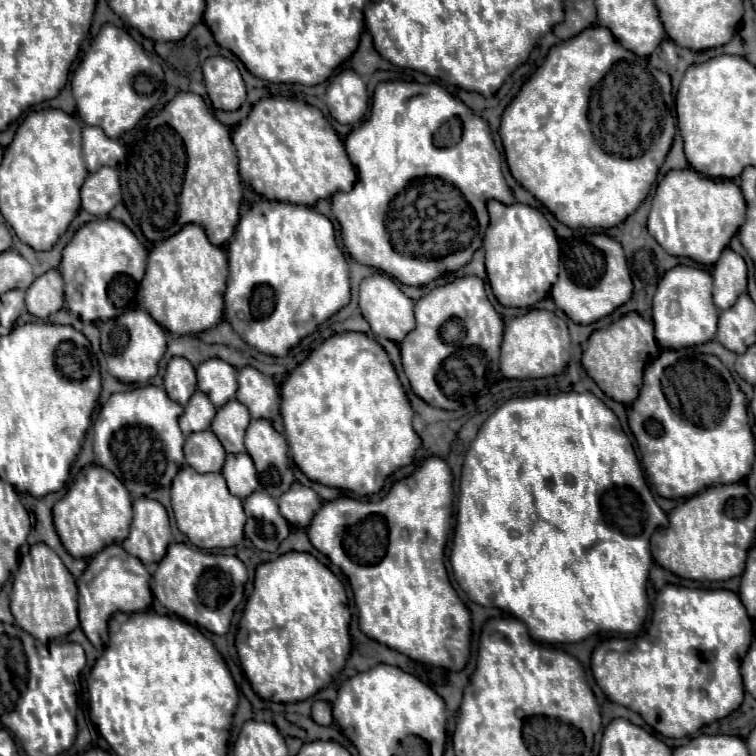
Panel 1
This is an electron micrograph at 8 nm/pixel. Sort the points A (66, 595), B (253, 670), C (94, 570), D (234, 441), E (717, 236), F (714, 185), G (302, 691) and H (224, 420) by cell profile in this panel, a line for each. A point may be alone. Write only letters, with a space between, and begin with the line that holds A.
A
B G
C
D H
E F

